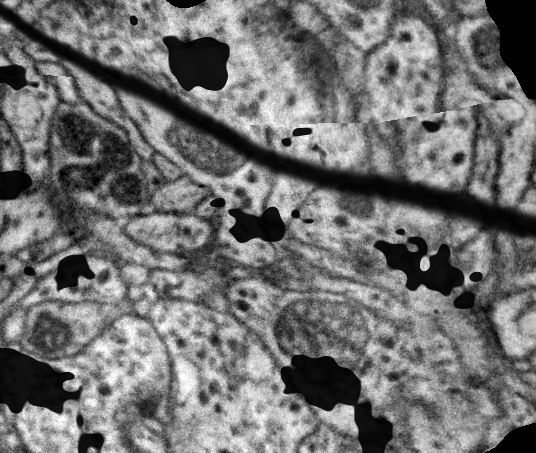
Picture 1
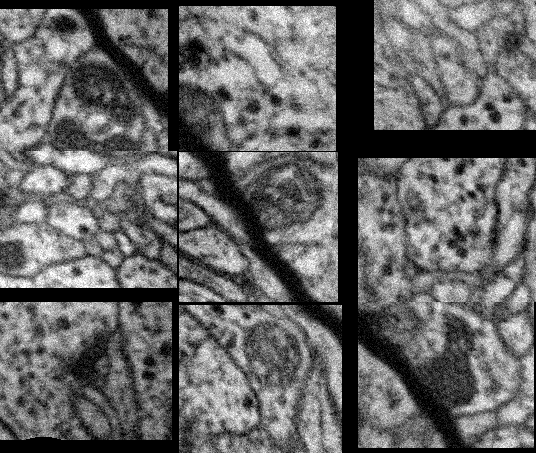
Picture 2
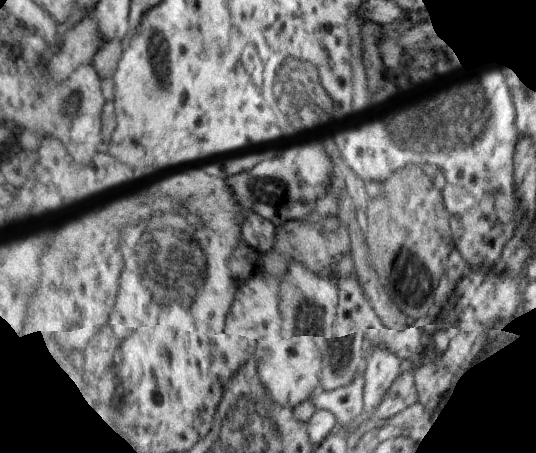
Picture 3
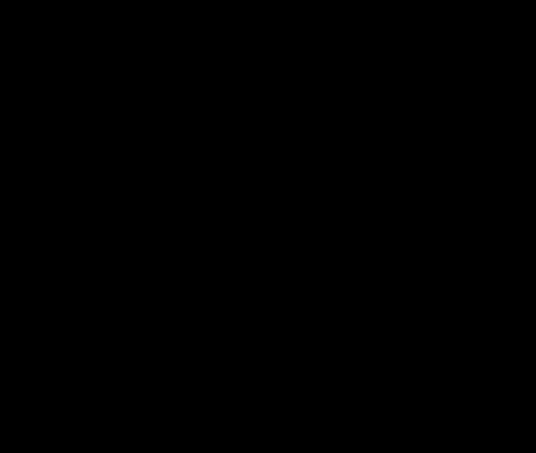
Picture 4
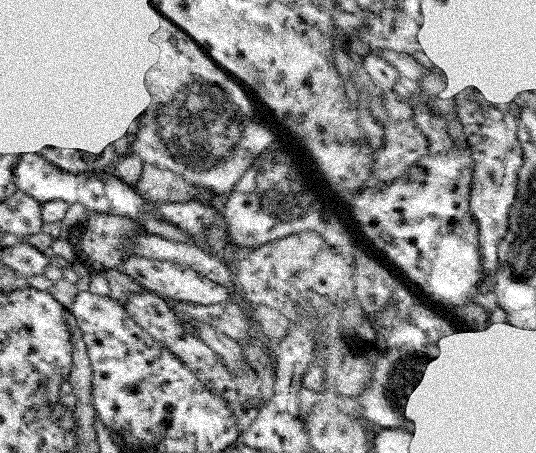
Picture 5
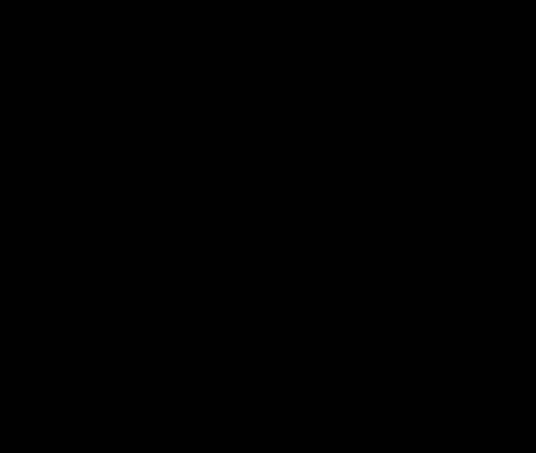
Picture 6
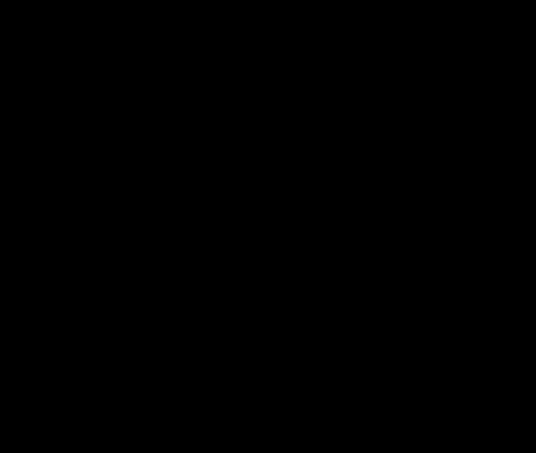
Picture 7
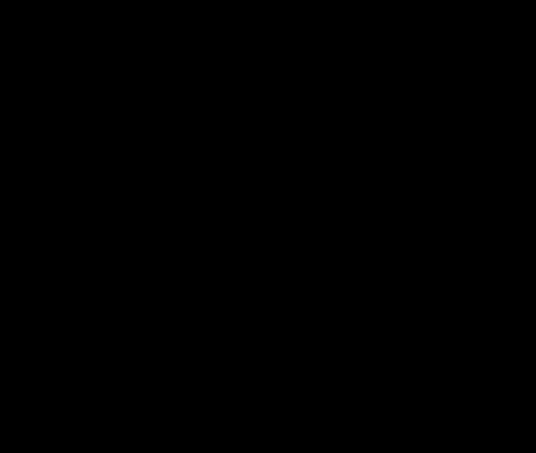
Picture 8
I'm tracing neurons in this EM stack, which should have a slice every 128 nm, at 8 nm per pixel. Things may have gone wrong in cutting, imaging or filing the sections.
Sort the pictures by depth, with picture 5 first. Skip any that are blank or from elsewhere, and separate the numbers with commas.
5, 2, 1, 3

